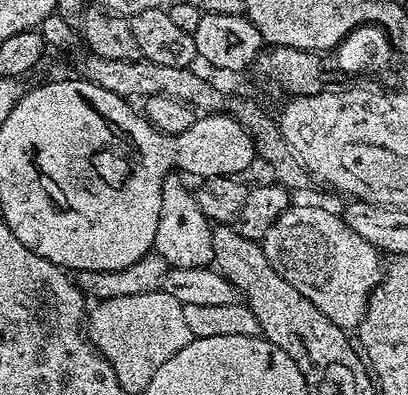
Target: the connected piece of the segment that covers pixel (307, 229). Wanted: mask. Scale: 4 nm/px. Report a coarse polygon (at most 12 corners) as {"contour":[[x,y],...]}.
{"contour":[[318,204],[260,243],[336,326],[357,329],[384,275],[379,249]]}

